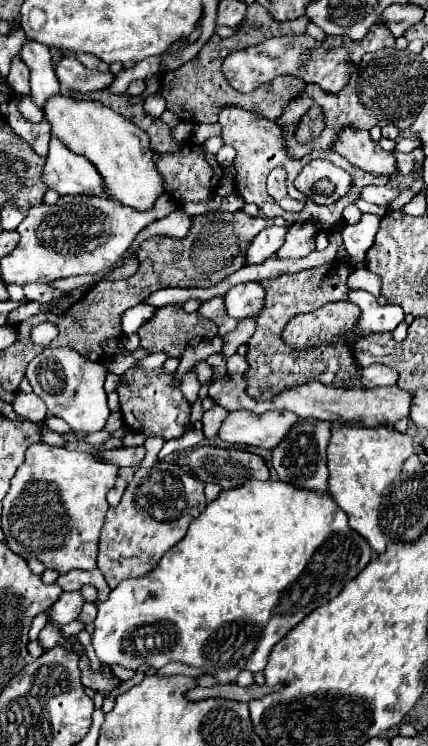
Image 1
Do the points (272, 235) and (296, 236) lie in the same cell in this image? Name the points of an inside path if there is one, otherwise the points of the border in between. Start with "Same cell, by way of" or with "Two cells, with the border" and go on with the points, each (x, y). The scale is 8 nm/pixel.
Two cells, with the border (275, 256), (278, 252), (278, 249), (281, 248), (281, 246), (284, 244), (286, 230)

